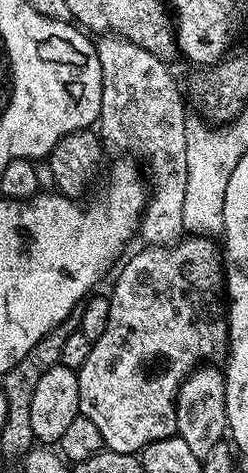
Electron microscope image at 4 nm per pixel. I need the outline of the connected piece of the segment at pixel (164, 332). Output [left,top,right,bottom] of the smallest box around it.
[77,236,229,455]

